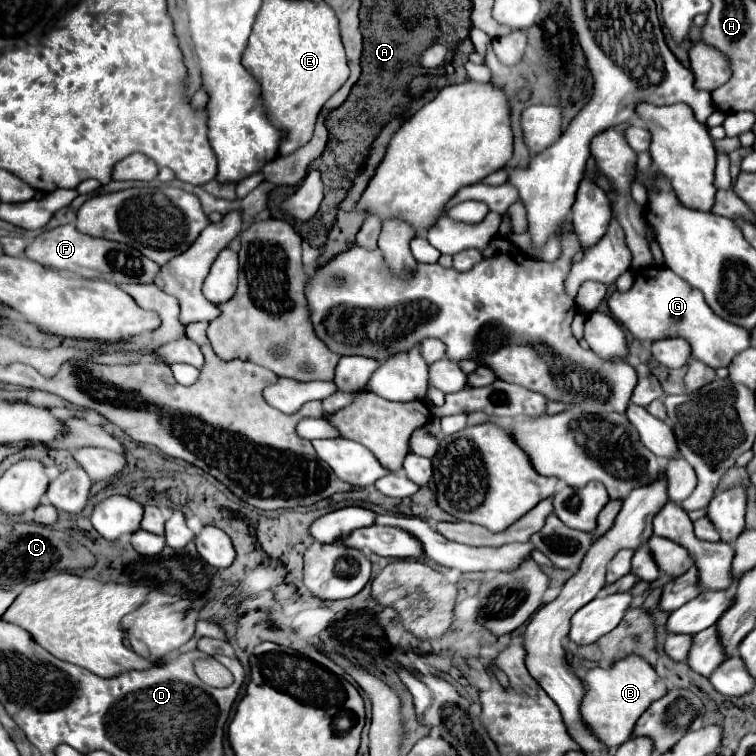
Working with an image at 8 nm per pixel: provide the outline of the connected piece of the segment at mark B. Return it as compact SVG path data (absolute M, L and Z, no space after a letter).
M628 656L610 668L592 668L580 678L580 682L584 686L580 716L590 732L608 750L616 750L620 744L624 744L630 738L636 720L646 712L652 700L658 700L666 694L666 688L654 668L640 656Z

